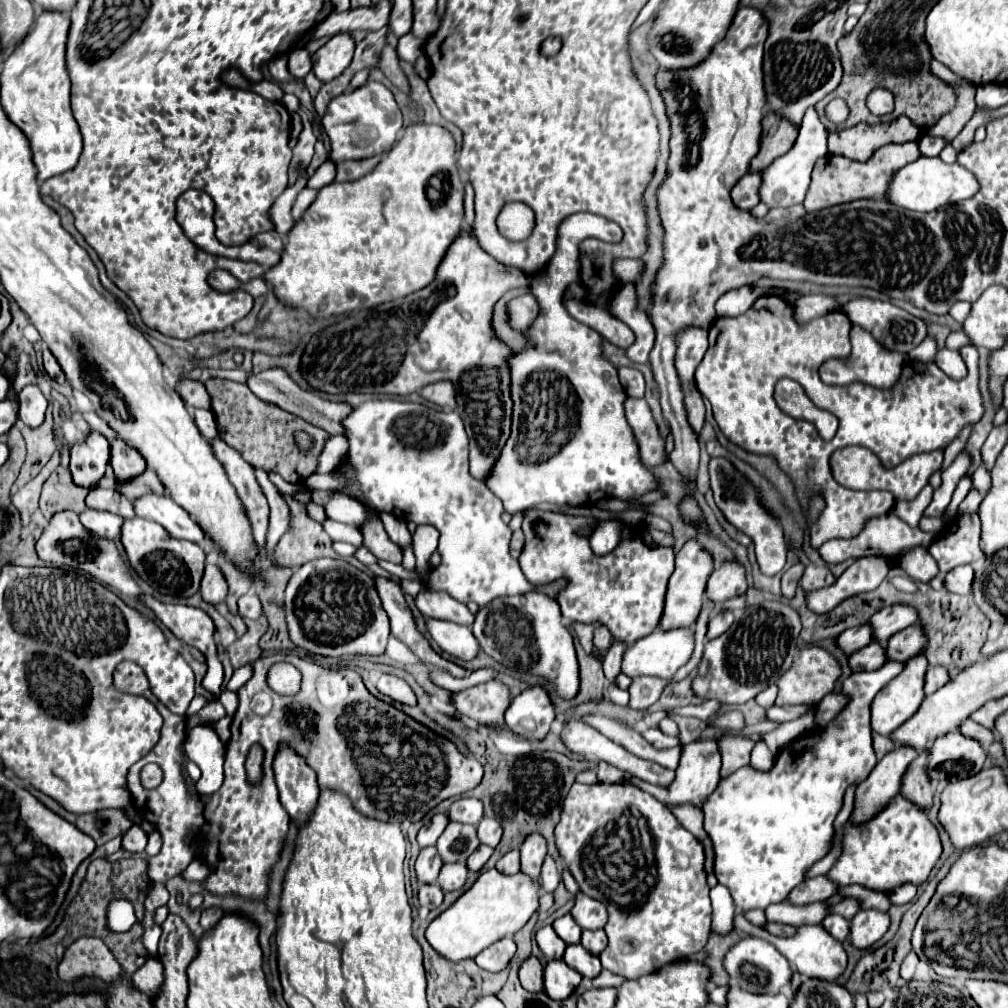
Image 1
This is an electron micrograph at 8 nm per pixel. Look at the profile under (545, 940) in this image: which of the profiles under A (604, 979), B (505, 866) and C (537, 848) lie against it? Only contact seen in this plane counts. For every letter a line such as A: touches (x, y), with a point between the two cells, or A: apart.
A: apart
B: apart
C: apart

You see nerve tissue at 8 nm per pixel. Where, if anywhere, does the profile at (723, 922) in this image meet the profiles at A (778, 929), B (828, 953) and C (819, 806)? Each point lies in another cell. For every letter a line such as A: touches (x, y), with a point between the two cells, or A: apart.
A: apart
B: touches (732, 920)
C: touches (730, 894)

